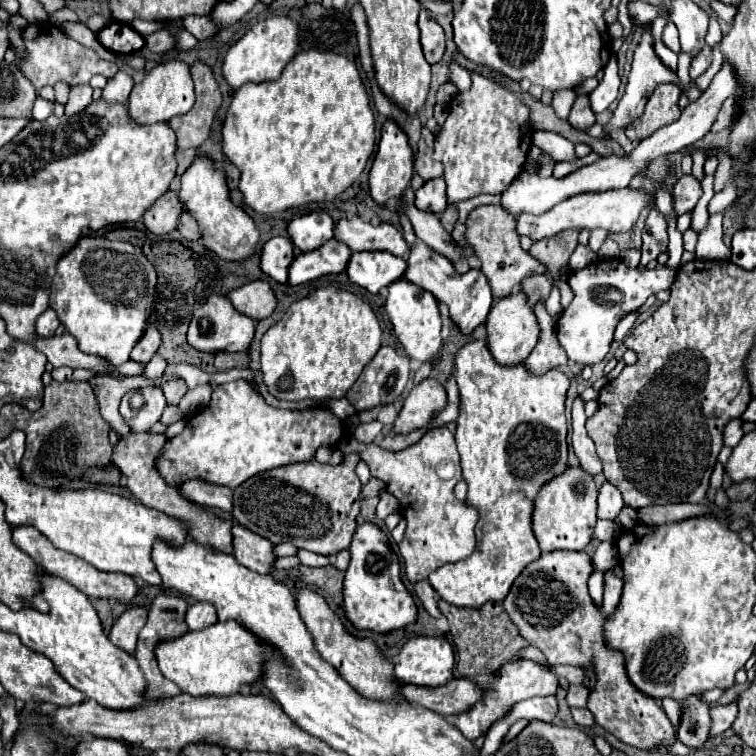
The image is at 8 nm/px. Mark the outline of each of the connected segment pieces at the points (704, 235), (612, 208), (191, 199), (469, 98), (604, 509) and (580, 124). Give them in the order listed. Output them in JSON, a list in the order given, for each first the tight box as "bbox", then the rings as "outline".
[{"bbox":[696,213,730,261],"outline":[[[722,213],[710,217],[708,227],[700,233],[696,245],[696,257],[706,261],[728,261],[730,249],[722,241]]]},{"bbox":[518,189,652,241],"outline":[[[618,189],[618,191],[604,191],[604,193],[582,193],[582,195],[574,195],[562,203],[558,203],[556,207],[552,207],[550,211],[546,211],[544,215],[520,215],[518,217],[518,233],[520,235],[530,235],[534,241],[540,241],[544,237],[556,235],[558,231],[564,229],[604,229],[608,233],[626,233],[632,231],[638,215],[644,211],[644,207],[648,207],[652,201],[652,195],[644,189]]]},{"bbox":[180,155,258,261],"outline":[[[196,155],[192,165],[180,177],[180,201],[188,213],[192,213],[202,229],[202,243],[226,261],[240,261],[254,253],[258,243],[258,229],[252,217],[230,199],[230,189],[226,187],[226,175],[214,167],[208,155]]]},{"bbox":[434,73,532,205],"outline":[[[472,73],[472,87],[458,93],[450,101],[450,115],[434,141],[434,159],[444,165],[446,195],[450,205],[458,205],[480,193],[502,193],[524,169],[526,153],[532,145],[532,127],[528,123],[530,109],[508,89],[488,81],[480,73]]]},{"bbox":[598,483,624,519],"outline":[[[604,483],[598,491],[598,519],[616,519],[624,507],[622,493],[612,483]]]},{"bbox":[568,94,594,131],"outline":[[[582,94],[578,95],[572,111],[570,111],[570,117],[568,121],[576,127],[576,129],[582,129],[586,131],[590,125],[594,125],[594,111],[590,108],[589,96]]]}]

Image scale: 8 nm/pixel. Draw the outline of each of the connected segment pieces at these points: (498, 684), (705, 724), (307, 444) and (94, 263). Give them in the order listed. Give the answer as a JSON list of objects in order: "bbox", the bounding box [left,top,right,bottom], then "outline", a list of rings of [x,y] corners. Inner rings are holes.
[{"bbox":[454,659,558,739],"outline":[[[520,659],[514,663],[506,663],[500,669],[500,679],[498,681],[486,681],[480,683],[480,687],[484,689],[484,701],[474,705],[470,711],[466,711],[464,715],[458,715],[454,719],[454,725],[468,737],[468,739],[476,739],[480,737],[480,733],[488,731],[490,725],[500,719],[502,715],[506,715],[506,711],[512,709],[514,703],[522,701],[522,699],[530,699],[536,695],[554,695],[558,691],[558,675],[552,671],[552,667],[546,667],[542,663],[530,661],[530,659]]]},{"bbox":[678,695,710,749],"outline":[[[688,695],[682,701],[682,719],[678,725],[678,739],[690,747],[702,749],[710,737],[710,703],[700,695]]]},{"bbox":[158,379,344,489],"outline":[[[238,379],[218,385],[212,393],[210,405],[188,419],[186,429],[180,435],[168,439],[158,469],[168,483],[182,485],[192,477],[200,477],[234,489],[262,471],[314,461],[320,447],[336,447],[342,437],[344,425],[330,409],[276,409],[264,401],[250,381]]]},{"bbox":[50,235,156,365],"outline":[[[82,235],[56,265],[50,287],[50,307],[58,313],[62,325],[76,337],[84,353],[122,365],[144,335],[148,311],[154,301],[156,269],[144,253],[124,241]]]}]

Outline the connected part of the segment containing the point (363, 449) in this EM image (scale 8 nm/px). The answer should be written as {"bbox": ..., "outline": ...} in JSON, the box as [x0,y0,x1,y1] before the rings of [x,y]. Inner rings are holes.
{"bbox":[340,425,478,583],"outline":[[[446,425],[428,429],[418,443],[398,453],[380,449],[374,443],[364,445],[354,437],[344,437],[340,445],[342,453],[352,453],[358,447],[360,457],[368,463],[372,477],[382,479],[386,483],[386,491],[400,501],[400,513],[404,513],[408,521],[406,537],[400,543],[400,553],[406,563],[406,577],[412,583],[426,579],[432,571],[446,563],[466,559],[474,551],[478,511],[454,497],[454,485],[462,479],[462,473],[454,433]]]}

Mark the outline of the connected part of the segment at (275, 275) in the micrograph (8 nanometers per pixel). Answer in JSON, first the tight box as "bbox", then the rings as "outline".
{"bbox":[260,237,296,283],"outline":[[[272,237],[268,243],[262,247],[260,255],[260,269],[272,277],[278,283],[288,281],[288,265],[294,261],[296,253],[286,237]]]}

